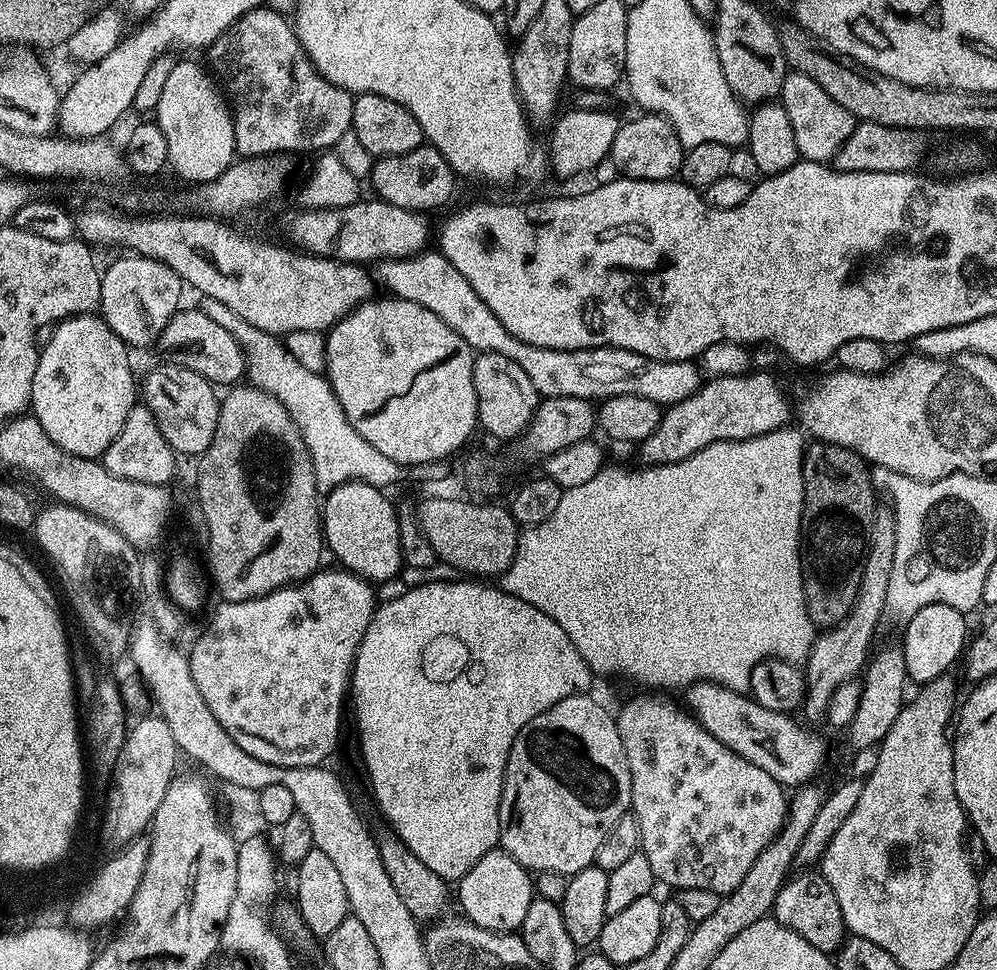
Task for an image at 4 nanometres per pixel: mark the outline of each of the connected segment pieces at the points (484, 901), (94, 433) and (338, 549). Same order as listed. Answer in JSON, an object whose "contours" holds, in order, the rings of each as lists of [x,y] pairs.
{"contours":[[[[497,846],[482,854],[474,866],[458,882],[460,888],[460,908],[463,915],[478,927],[491,932],[519,933],[526,909],[534,899],[534,876],[528,869]]],[[[72,314],[67,320],[59,321],[54,327],[54,338],[40,348],[38,370],[34,370],[32,387],[31,415],[42,422],[42,430],[62,450],[75,456],[95,460],[103,457],[105,450],[118,438],[126,414],[138,402],[138,380],[132,377],[130,349],[106,321],[96,314]]],[[[354,480],[338,485],[322,500],[322,527],[327,551],[336,555],[335,563],[341,569],[369,582],[395,581],[405,566],[398,538],[398,508],[384,496],[381,489]]]]}

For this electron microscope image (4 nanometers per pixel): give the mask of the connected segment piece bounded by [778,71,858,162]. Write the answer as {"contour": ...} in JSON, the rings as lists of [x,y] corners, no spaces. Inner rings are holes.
{"contour":[[[789,71],[788,77],[782,82],[778,100],[783,104],[786,115],[790,117],[790,127],[794,130],[794,142],[800,156],[806,160],[835,161],[842,142],[846,142],[846,138],[854,134],[858,123],[850,110],[838,106],[838,102],[834,102],[834,98],[830,98],[830,94],[826,94],[826,90],[818,86],[818,82],[806,78],[806,74],[793,71]]]}

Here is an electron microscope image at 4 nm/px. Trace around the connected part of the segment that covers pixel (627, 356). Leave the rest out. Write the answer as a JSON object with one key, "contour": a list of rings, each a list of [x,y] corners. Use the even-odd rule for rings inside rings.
{"contour":[[[425,250],[423,252],[420,252],[417,256],[407,256],[406,258],[402,258],[401,260],[381,260],[379,263],[375,265],[376,272],[375,275],[378,277],[380,275],[380,280],[382,283],[385,284],[386,287],[389,288],[391,295],[395,297],[397,300],[409,300],[410,302],[418,302],[418,306],[426,306],[426,310],[430,310],[430,314],[438,314],[438,318],[442,318],[442,322],[446,322],[446,326],[450,326],[450,330],[454,330],[457,332],[458,335],[462,339],[466,341],[466,343],[471,346],[477,353],[482,352],[497,352],[498,354],[502,354],[506,358],[510,358],[514,362],[518,362],[518,366],[522,366],[522,370],[526,370],[527,376],[530,378],[530,382],[534,382],[534,390],[538,393],[540,393],[541,397],[546,396],[561,396],[562,398],[582,398],[583,400],[590,400],[593,402],[603,402],[605,400],[609,400],[610,398],[614,398],[615,396],[637,396],[638,398],[650,398],[650,402],[654,402],[655,404],[659,404],[661,406],[667,406],[669,404],[677,404],[678,402],[682,402],[682,398],[690,398],[690,394],[694,394],[697,392],[700,388],[700,385],[702,383],[702,377],[700,377],[700,368],[699,363],[693,362],[691,360],[655,360],[654,358],[646,358],[642,354],[638,354],[634,350],[622,350],[621,348],[579,348],[578,350],[554,350],[553,348],[539,348],[538,346],[530,346],[526,342],[522,342],[518,338],[514,338],[514,334],[510,334],[506,330],[506,326],[502,326],[502,322],[498,322],[498,318],[494,318],[494,314],[492,311],[490,311],[490,306],[486,306],[486,302],[482,302],[482,298],[478,298],[478,294],[474,294],[474,286],[470,286],[470,282],[466,282],[466,278],[462,278],[462,274],[458,274],[458,270],[454,270],[454,266],[451,264],[451,262],[444,256],[440,255],[439,251],[436,250]]]}

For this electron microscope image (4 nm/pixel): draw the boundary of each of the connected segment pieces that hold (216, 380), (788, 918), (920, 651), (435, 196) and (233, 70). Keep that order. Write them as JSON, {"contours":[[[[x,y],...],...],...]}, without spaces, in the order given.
{"contours":[[[[185,307],[183,310],[177,310],[170,318],[170,322],[162,330],[158,344],[164,347],[170,355],[173,356],[175,363],[186,370],[194,370],[194,374],[202,374],[202,378],[209,380],[213,386],[236,386],[245,379],[246,376],[246,357],[244,350],[238,346],[234,334],[230,330],[222,330],[214,318],[210,318],[206,313],[200,311],[199,307]]],[[[819,870],[798,872],[789,875],[782,890],[778,890],[778,898],[774,902],[771,915],[782,926],[794,930],[794,934],[802,934],[802,938],[806,938],[810,946],[835,954],[840,951],[840,945],[846,939],[842,906],[838,906],[838,898],[834,898],[834,890],[830,890],[830,882],[826,882],[826,878]]],[[[931,604],[918,614],[914,614],[911,620],[907,621],[902,639],[904,649],[904,661],[906,662],[906,671],[908,672],[909,681],[923,686],[930,683],[934,678],[945,675],[952,663],[961,659],[966,645],[970,640],[970,631],[965,613],[959,612],[954,606],[945,604]]],[[[421,146],[410,150],[401,156],[382,156],[375,161],[376,164],[372,168],[372,188],[377,197],[386,202],[390,202],[394,206],[402,206],[411,212],[431,213],[431,208],[440,208],[452,196],[452,191],[456,188],[458,177],[453,172],[450,165],[446,162],[446,158],[442,158],[442,154],[437,148],[431,146]]],[[[271,6],[250,10],[220,35],[206,56],[212,63],[210,72],[218,81],[223,95],[232,109],[234,142],[241,157],[271,157],[273,154],[332,150],[336,143],[352,131],[353,93],[334,86],[312,64],[306,50],[298,42],[295,27]]]]}

